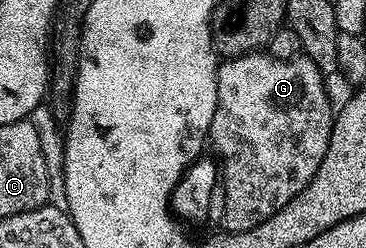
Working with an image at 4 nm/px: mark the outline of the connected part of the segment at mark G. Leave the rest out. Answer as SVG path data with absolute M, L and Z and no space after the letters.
M246 52L237 58L222 61L217 68L217 107L215 116L211 120L208 141L217 149L216 157L219 159L219 178L226 190L226 214L223 223L224 229L229 232L244 232L263 224L283 204L287 204L315 176L319 164L323 164L323 156L329 147L331 132L333 131L333 120L335 117L335 106L329 103L329 94L325 91L326 75L321 73L320 68L309 58L304 56L290 56L285 59L277 59L268 52Z

